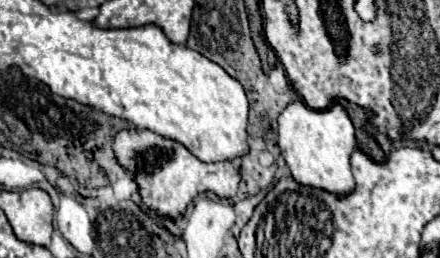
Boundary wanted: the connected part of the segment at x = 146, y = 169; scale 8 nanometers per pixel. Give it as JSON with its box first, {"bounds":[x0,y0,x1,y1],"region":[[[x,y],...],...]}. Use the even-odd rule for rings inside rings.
{"bounds":[114,130,240,220],"region":[[[120,130],[114,138],[114,158],[128,170],[138,184],[138,192],[148,210],[160,218],[180,220],[186,206],[202,192],[214,192],[220,198],[234,198],[238,192],[240,172],[232,162],[206,164],[192,156],[180,142],[154,134],[150,130]]]}

